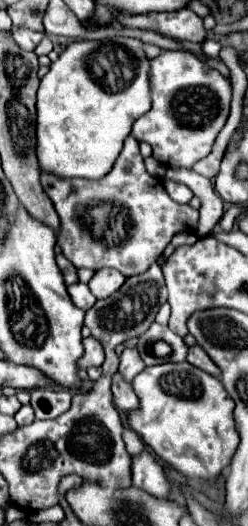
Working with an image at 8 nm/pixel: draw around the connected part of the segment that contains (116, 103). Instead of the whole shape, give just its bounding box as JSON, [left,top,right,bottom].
[35,38,151,180]

